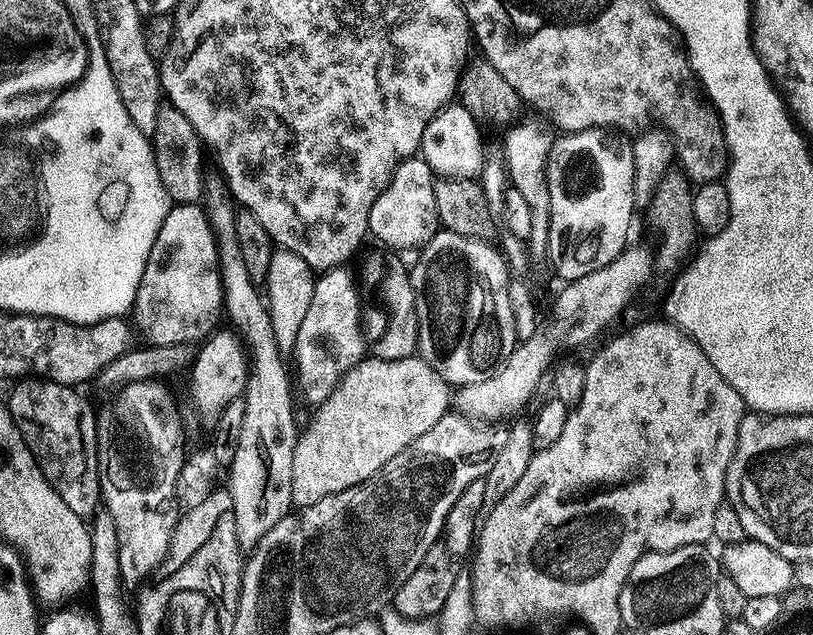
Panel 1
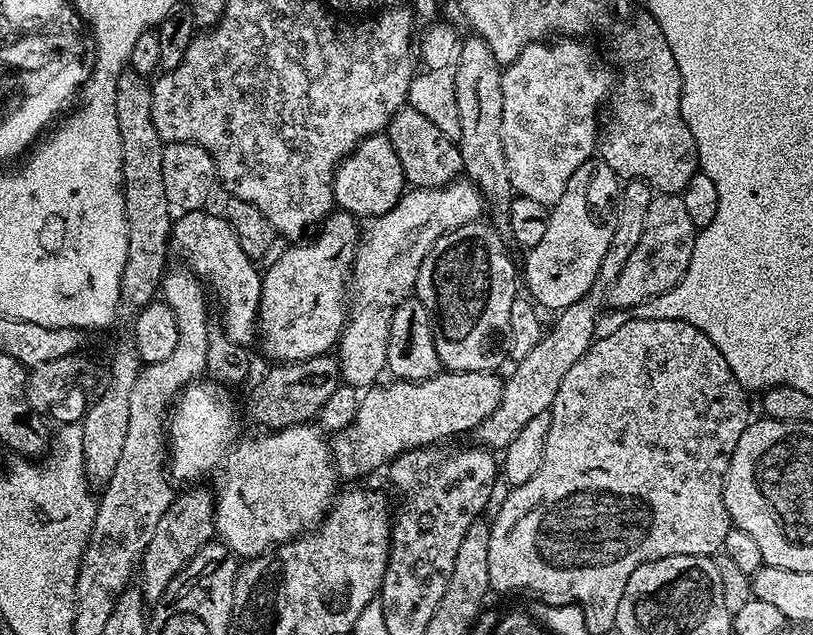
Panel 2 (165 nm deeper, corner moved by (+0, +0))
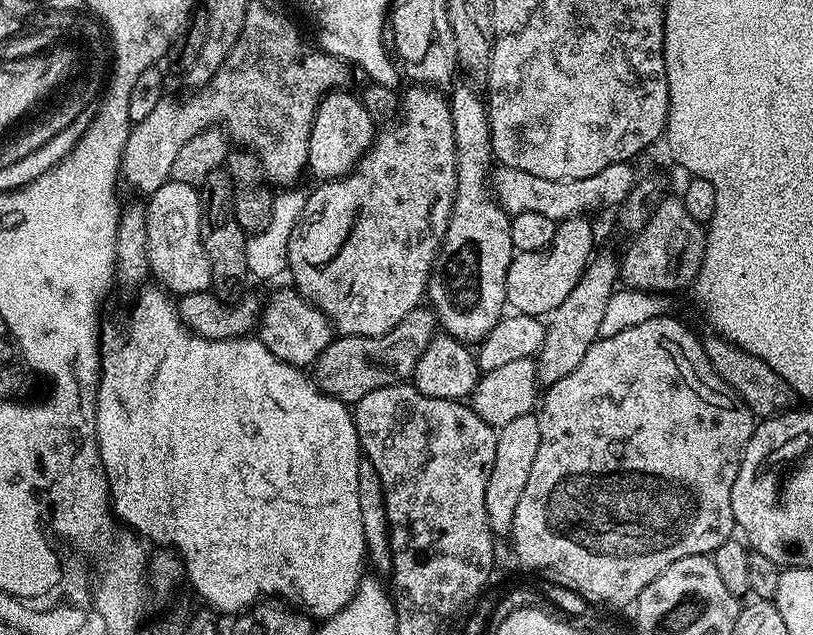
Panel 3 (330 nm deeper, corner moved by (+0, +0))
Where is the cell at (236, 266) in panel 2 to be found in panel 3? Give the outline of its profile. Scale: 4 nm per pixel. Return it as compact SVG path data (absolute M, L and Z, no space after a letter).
M288 288L278 289L272 301L269 304L267 301L261 307L258 339L266 346L266 350L270 350L270 354L274 354L274 358L304 370L315 364L322 350L326 350L334 338L334 329L326 313L315 308L299 292Z

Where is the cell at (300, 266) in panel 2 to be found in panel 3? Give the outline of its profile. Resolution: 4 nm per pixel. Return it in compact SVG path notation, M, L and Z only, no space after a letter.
M412 86L408 93L403 94L402 103L398 108L398 119L393 128L384 128L375 133L373 142L368 147L368 151L356 167L347 176L341 176L339 180L330 180L321 183L320 188L316 188L312 193L307 193L304 201L304 208L301 210L299 220L293 227L288 242L288 265L287 271L291 274L291 283L295 291L299 292L305 300L309 300L315 308L327 314L333 329L340 336L381 336L406 314L410 314L414 309L421 307L428 290L428 275L432 273L432 264L436 260L436 254L440 251L440 242L443 240L448 223L452 217L452 207L456 197L456 155L454 154L454 122L450 114L450 106L447 99L439 91L427 86Z

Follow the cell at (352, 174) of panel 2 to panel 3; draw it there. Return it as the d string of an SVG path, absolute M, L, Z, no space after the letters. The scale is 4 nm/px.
M333 90L320 99L316 107L316 113L312 119L312 129L308 139L308 167L309 173L317 176L317 181L327 182L339 180L341 176L347 176L362 157L368 151L369 145L374 139L374 121L367 110L363 108L363 102L359 95L351 96L348 90Z

